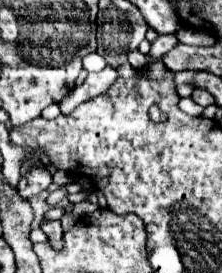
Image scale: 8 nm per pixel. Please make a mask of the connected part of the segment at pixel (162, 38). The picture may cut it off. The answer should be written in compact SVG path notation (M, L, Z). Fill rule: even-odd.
M159 34L159 38L151 44L149 54L151 54L151 56L155 56L155 60L159 60L165 52L169 52L171 48L175 48L177 44L179 44L177 34Z

